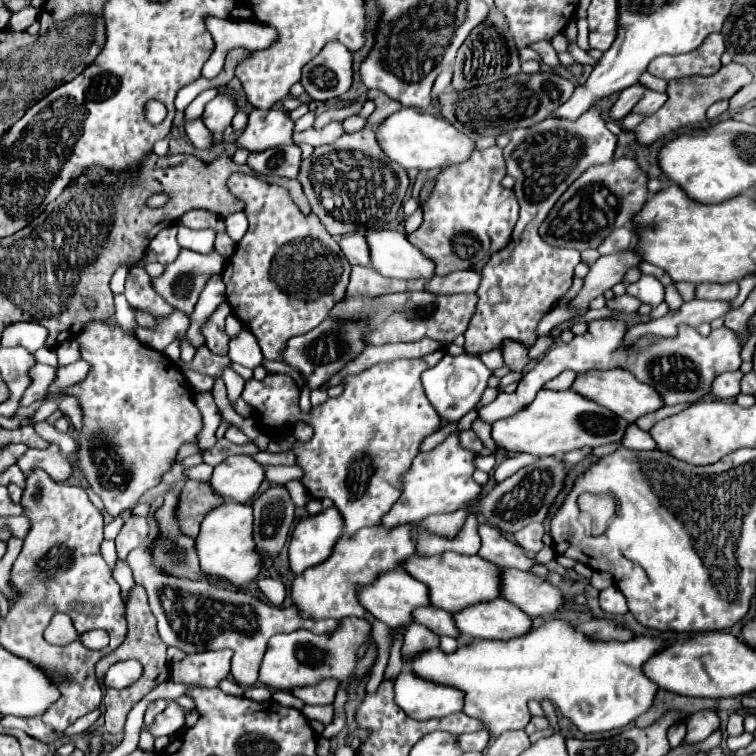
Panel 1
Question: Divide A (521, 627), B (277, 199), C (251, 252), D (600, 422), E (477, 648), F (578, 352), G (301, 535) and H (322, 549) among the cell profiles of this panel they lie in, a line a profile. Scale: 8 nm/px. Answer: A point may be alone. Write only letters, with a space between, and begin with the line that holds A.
A
B C
D
E
F
G H

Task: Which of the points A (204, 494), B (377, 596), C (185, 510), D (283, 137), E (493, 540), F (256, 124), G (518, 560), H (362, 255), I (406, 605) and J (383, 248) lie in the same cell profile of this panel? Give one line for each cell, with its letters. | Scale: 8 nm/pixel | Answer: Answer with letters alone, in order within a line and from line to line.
A C
B I
D F
E G
H
J

